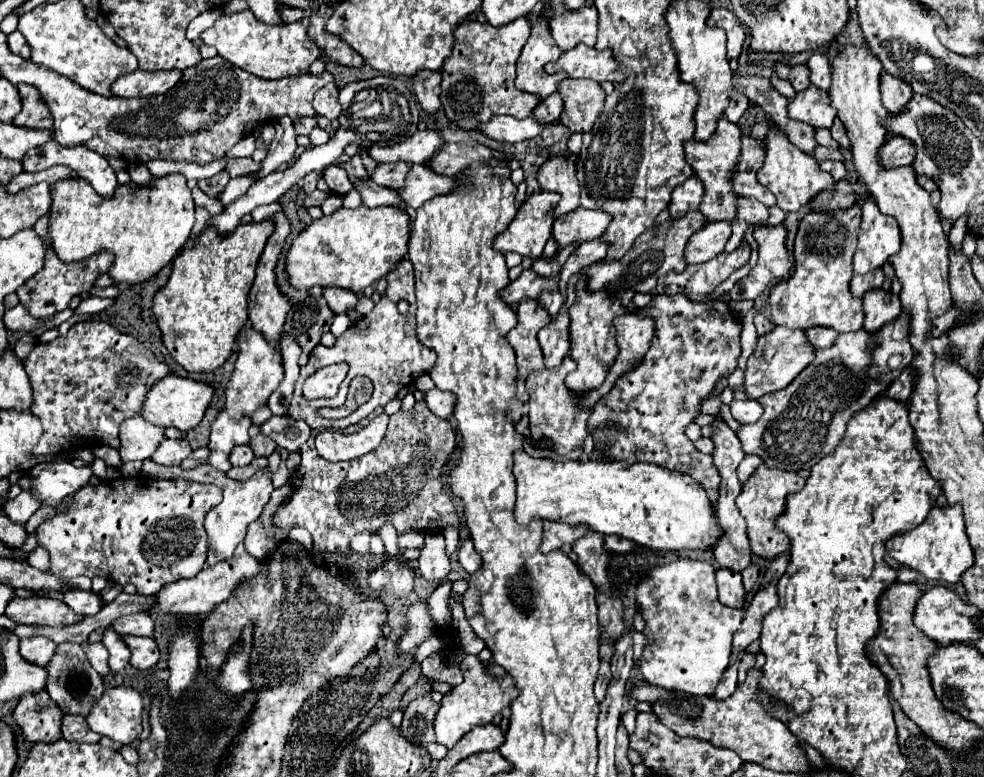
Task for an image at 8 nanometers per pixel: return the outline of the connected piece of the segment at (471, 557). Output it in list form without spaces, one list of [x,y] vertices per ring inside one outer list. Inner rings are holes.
[[[470,538],[458,548],[458,562],[462,564],[462,568],[468,574],[472,574],[472,572],[476,572],[476,568],[480,568],[480,554],[474,550],[474,544]]]

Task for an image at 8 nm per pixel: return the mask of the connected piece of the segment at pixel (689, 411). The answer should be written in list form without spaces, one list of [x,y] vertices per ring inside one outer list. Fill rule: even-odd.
[[[654,294],[652,302],[646,308],[640,308],[636,314],[646,314],[656,320],[656,332],[652,338],[652,346],[644,364],[640,368],[624,374],[608,396],[600,398],[592,408],[592,414],[586,422],[588,432],[594,438],[594,450],[606,454],[610,460],[624,462],[654,462],[662,468],[686,472],[700,484],[704,484],[712,504],[718,496],[720,476],[716,476],[716,468],[712,468],[712,456],[706,456],[694,448],[694,444],[686,438],[684,428],[694,422],[700,414],[700,402],[714,390],[714,384],[720,376],[726,376],[736,370],[740,356],[740,322],[732,316],[726,302],[692,302],[684,294]]]

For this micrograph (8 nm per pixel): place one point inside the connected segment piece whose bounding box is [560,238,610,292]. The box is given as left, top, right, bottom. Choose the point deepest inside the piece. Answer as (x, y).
(588, 252)

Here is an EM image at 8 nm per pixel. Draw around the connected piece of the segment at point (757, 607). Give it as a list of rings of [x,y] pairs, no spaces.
[[[776,582],[772,584],[766,584],[762,586],[750,606],[746,608],[746,614],[744,614],[744,622],[742,622],[742,628],[736,632],[734,636],[734,644],[732,644],[732,662],[738,660],[738,656],[746,650],[746,646],[754,640],[760,638],[760,628],[762,628],[762,620],[764,616],[778,604],[778,594],[776,594]]]

